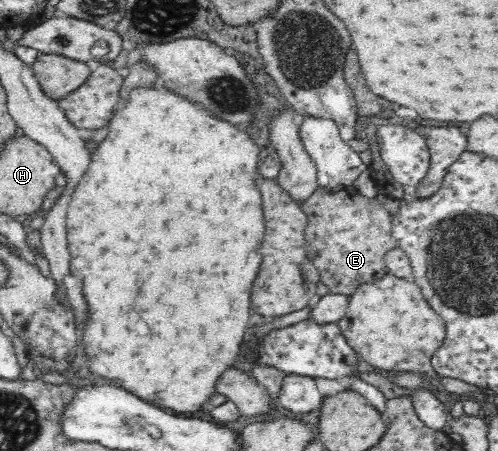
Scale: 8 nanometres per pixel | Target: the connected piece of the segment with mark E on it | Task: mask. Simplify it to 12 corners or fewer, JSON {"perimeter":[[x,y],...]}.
{"perimeter":[[355,186],[300,205],[330,293],[388,273],[391,215]]}

